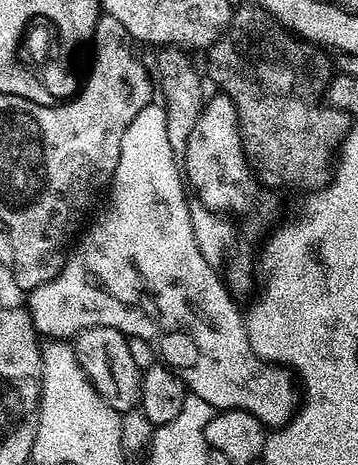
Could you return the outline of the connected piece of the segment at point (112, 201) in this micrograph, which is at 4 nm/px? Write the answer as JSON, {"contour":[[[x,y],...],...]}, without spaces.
{"contour":[[[153,102],[142,106],[142,110],[138,110],[134,122],[130,122],[130,126],[126,126],[126,134],[122,134],[122,154],[118,154],[118,166],[114,170],[110,187],[107,189],[107,192],[109,191],[108,201],[105,202],[104,209],[100,213],[98,213],[99,211],[95,213],[95,216],[97,215],[96,221],[92,225],[90,225],[91,223],[87,225],[87,228],[89,227],[88,233],[86,233],[86,228],[83,235],[75,241],[74,247],[67,253],[64,269],[50,282],[33,288],[27,293],[26,311],[30,314],[37,333],[41,337],[48,336],[44,338],[51,338],[52,340],[75,337],[77,332],[84,328],[93,328],[93,326],[110,326],[114,330],[123,332],[129,338],[133,336],[142,338],[142,342],[150,342],[150,346],[156,350],[157,357],[182,378],[182,382],[186,385],[189,393],[198,398],[203,398],[205,402],[210,402],[210,406],[214,410],[225,408],[246,410],[250,414],[254,414],[254,418],[261,420],[265,429],[281,428],[283,424],[291,422],[292,417],[296,414],[298,407],[297,381],[289,369],[278,364],[269,364],[268,361],[260,359],[253,352],[248,341],[248,325],[242,315],[242,308],[239,308],[232,301],[234,299],[233,293],[225,284],[222,276],[220,280],[219,274],[216,273],[217,269],[210,262],[206,262],[202,250],[198,250],[198,242],[194,238],[194,226],[192,225],[192,209],[189,201],[184,201],[186,180],[182,175],[181,165],[178,163],[177,149],[176,152],[172,149],[172,140],[168,137],[168,131],[170,131],[170,125],[163,103]]]}

